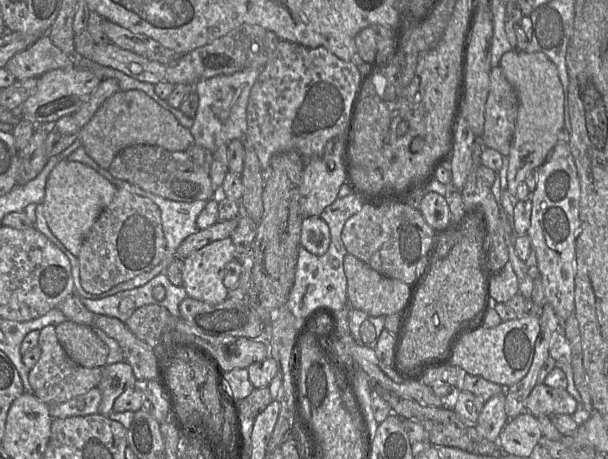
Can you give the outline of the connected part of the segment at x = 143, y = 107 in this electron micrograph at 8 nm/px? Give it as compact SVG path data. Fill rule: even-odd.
M141 90L117 91L107 98L94 116L80 129L79 138L86 153L102 168L109 168L114 157L124 148L146 144L162 147L168 151L184 151L195 144L190 129L182 126L176 117L161 107L155 100Z

